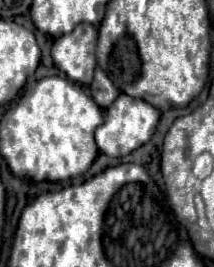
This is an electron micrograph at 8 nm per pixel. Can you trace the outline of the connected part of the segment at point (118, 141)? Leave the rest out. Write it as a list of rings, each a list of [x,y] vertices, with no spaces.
[[[119,94],[119,98],[105,110],[105,122],[95,130],[95,140],[97,140],[99,150],[103,154],[115,156],[115,158],[131,154],[133,150],[137,150],[139,146],[149,142],[149,138],[153,136],[153,132],[157,128],[159,116],[161,116],[161,112],[155,106],[147,104],[145,100],[131,98],[127,94]]]

